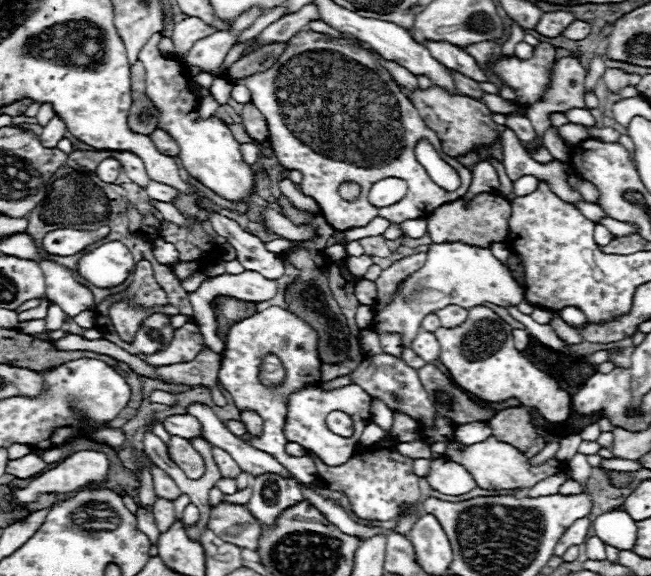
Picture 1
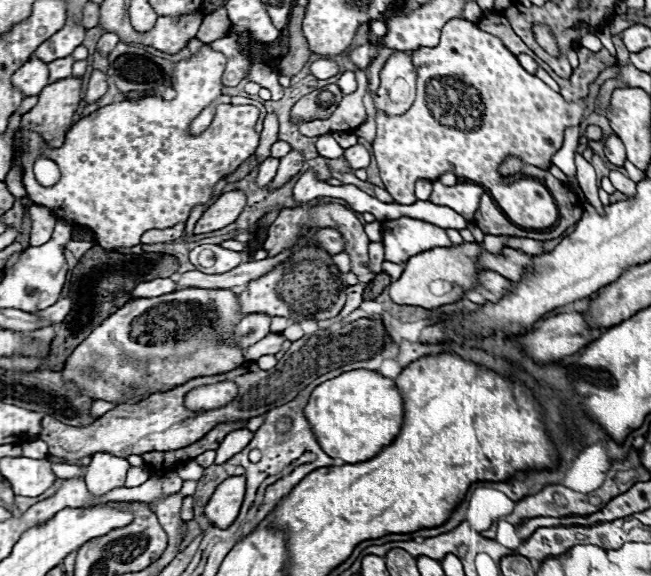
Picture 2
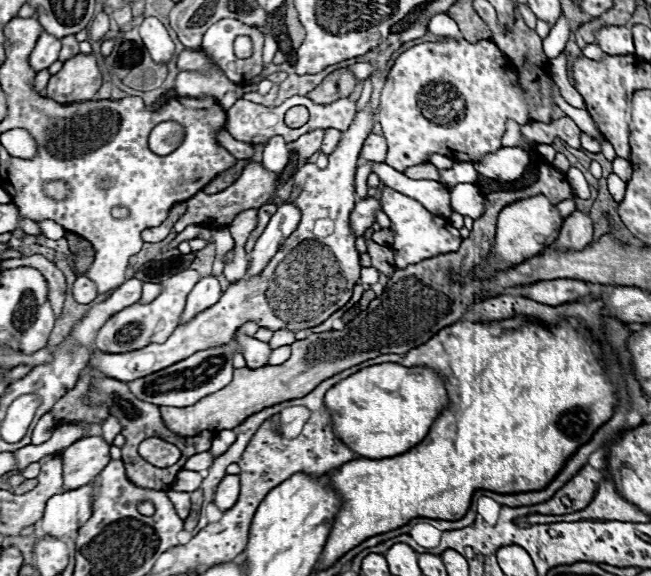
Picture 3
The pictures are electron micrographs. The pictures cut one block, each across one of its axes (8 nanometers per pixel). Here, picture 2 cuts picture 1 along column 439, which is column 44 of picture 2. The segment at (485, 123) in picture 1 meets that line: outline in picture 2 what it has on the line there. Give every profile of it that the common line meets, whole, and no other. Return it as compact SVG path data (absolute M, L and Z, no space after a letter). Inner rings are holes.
M62 78L48 84L40 96L38 104L22 116L20 128L34 130L42 134L52 148L60 148L66 132L72 126L72 116L82 98L82 78Z

